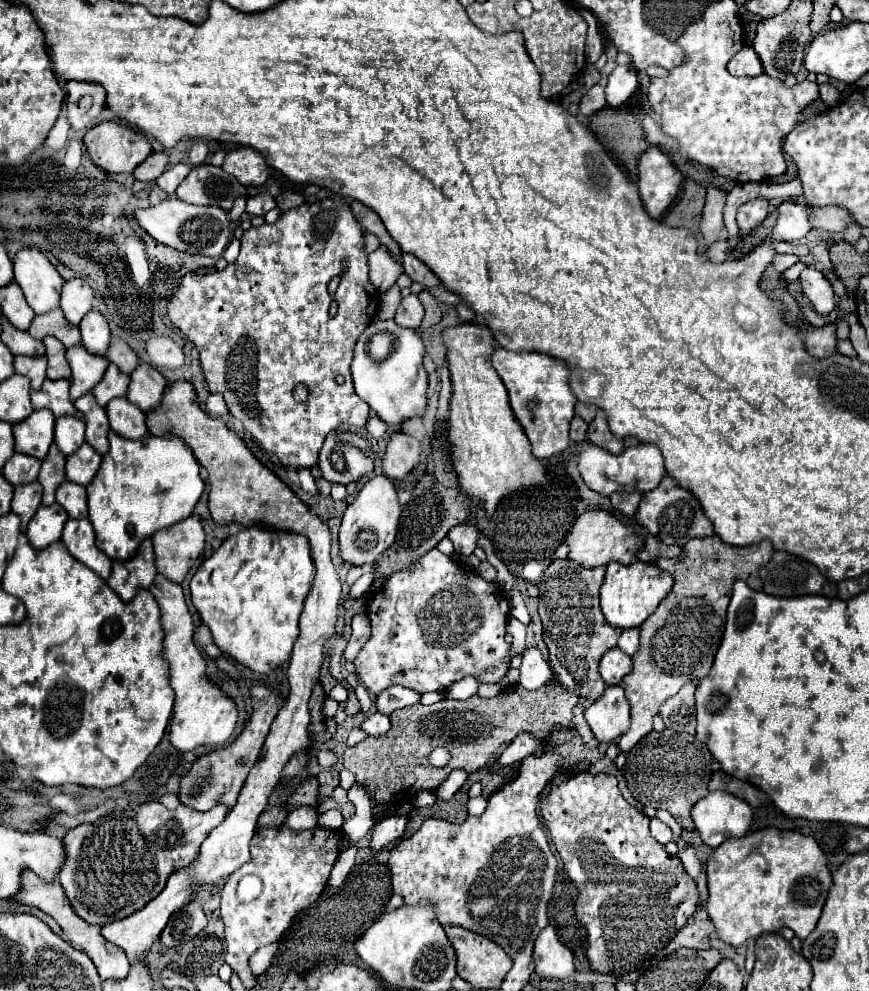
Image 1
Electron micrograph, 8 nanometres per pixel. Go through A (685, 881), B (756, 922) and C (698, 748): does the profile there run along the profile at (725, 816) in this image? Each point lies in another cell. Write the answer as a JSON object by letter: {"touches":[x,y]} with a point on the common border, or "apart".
{"A":"apart","B":{"touches":[730,838]},"C":{"touches":[693,806]}}

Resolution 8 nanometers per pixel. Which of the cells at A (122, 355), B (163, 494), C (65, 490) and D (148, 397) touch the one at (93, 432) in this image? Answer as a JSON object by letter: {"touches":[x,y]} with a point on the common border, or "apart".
{"A":"apart","B":{"touches":[108,442]},"C":"apart","D":"apart"}

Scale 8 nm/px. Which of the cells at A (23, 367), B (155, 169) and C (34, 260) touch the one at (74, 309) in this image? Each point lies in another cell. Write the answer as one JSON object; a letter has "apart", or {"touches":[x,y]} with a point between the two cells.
{"A":"apart","B":"apart","C":{"touches":[60,294]}}

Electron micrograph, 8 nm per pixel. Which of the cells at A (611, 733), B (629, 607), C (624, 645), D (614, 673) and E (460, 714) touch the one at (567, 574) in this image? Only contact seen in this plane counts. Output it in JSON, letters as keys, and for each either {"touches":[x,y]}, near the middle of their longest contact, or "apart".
{"A":{"touches":[602,694]},"B":{"touches":[600,606]},"C":{"touches":[618,638]},"D":{"touches":[599,663]},"E":{"touches":[563,690]}}

